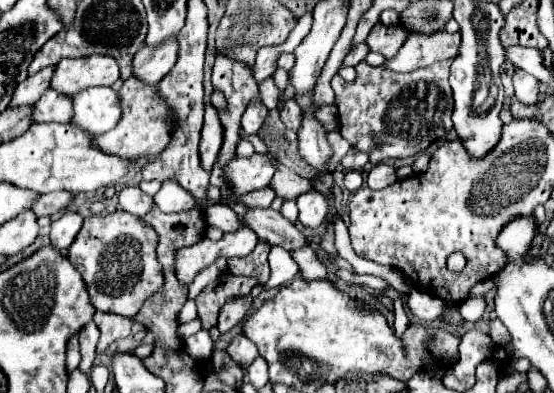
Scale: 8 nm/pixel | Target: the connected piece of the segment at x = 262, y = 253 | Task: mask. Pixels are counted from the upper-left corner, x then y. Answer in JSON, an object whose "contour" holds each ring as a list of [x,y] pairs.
{"contour":[[[259,241],[257,247],[245,257],[245,259],[229,259],[227,261],[227,269],[229,273],[237,275],[237,277],[253,277],[259,281],[259,285],[267,283],[269,279],[269,263],[267,263],[267,255],[269,255],[271,245],[265,241]]]}

